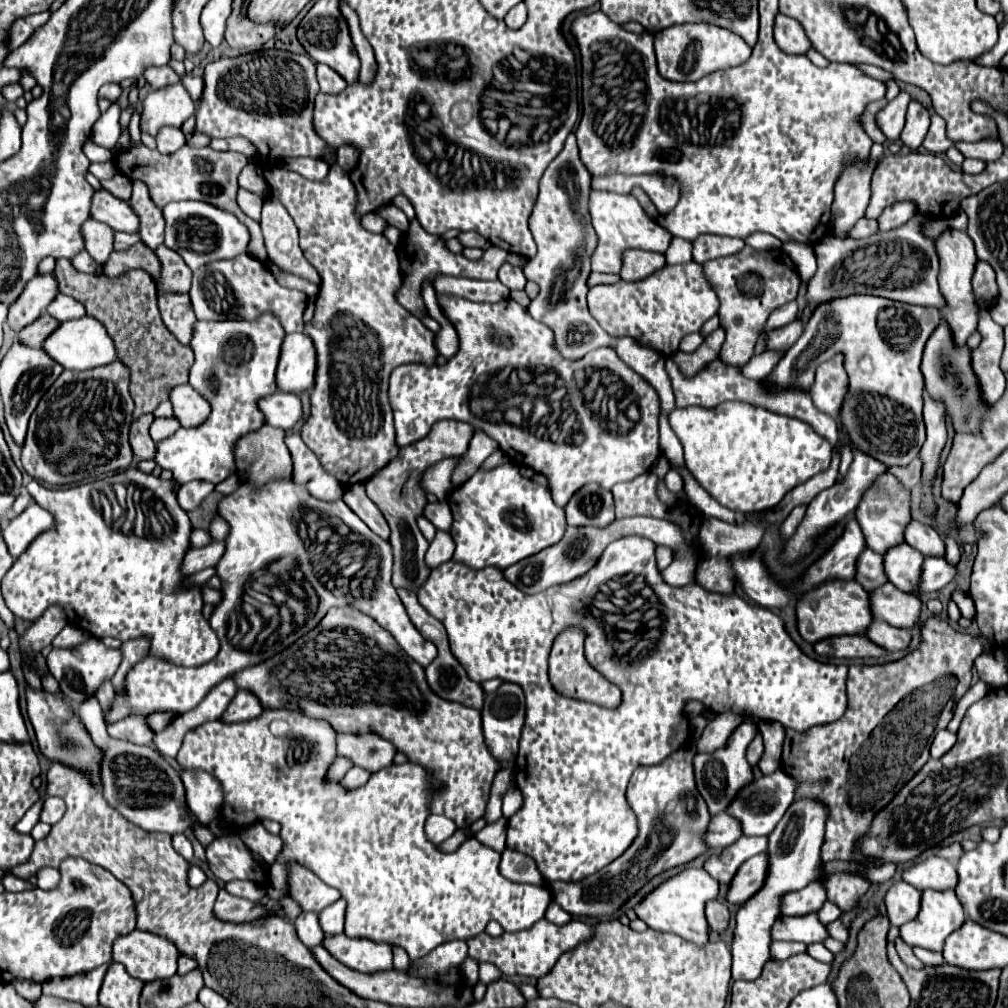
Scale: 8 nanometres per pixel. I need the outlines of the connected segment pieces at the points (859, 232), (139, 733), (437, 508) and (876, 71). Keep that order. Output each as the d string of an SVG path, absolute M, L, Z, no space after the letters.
M861 218L855 228L851 230L851 238L867 238L871 234L877 234L879 230L879 224L877 220L869 220L869 218Z
M127 716L111 726L107 726L109 734L119 740L127 740L133 744L151 744L155 732L147 724L147 716Z
M435 502L435 504L427 504L425 506L425 516L435 524L437 530L451 530L451 508L447 506L447 502Z
M858 64L857 65L865 74L886 82L890 79L893 79L893 75L890 72L887 72L886 70L883 70L882 68L873 66L873 65L867 65L867 64Z

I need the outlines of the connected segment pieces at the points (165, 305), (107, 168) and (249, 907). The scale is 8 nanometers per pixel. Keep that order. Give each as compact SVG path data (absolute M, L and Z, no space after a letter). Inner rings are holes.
M159 294L159 310L169 332L181 344L189 344L197 322L195 312L191 310L189 294Z
M107 162L107 164L91 164L89 166L89 172L99 178L99 180L111 180L113 178L113 162Z
M225 888L219 890L217 902L215 902L215 916L227 922L249 922L249 920L257 920L267 912L267 908L259 906L257 902L245 900L245 898L237 898L233 894L229 894Z

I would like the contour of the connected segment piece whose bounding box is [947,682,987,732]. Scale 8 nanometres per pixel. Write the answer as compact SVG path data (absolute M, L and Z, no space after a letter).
M977 682L977 684L973 684L973 686L967 690L967 694L957 702L957 706L955 706L955 714L953 714L953 718L951 718L951 722L949 722L947 728L949 728L951 732L957 732L959 722L961 722L963 714L967 712L967 708L969 708L973 702L981 700L985 694L987 694L987 684L985 684L985 682Z

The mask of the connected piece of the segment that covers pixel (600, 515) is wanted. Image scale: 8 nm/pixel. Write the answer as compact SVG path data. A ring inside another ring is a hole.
M585 484L579 488L567 508L567 524L569 526L607 526L615 520L615 500L613 494L597 484Z

